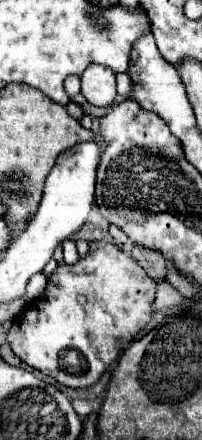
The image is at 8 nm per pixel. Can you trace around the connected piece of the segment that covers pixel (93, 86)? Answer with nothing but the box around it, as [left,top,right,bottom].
[82,64,116,106]

